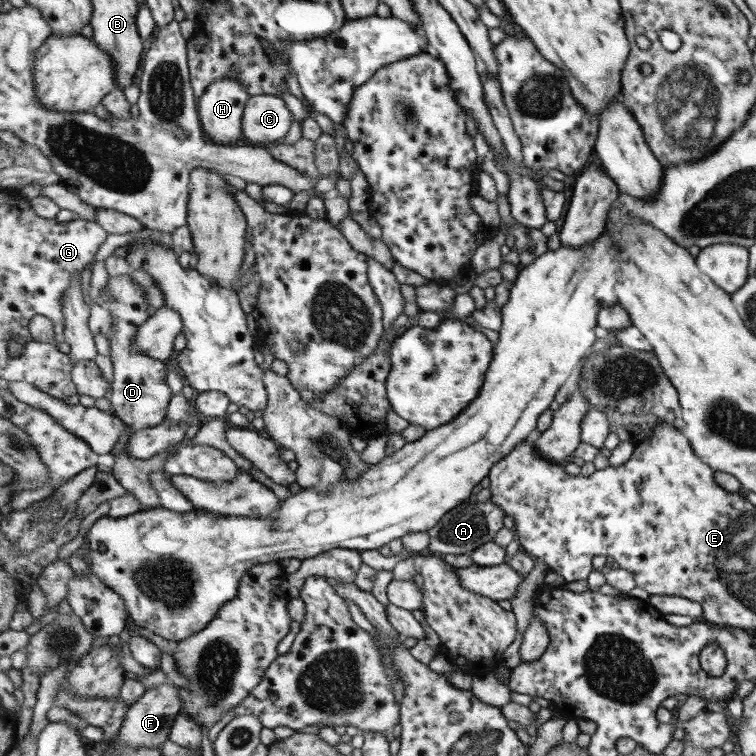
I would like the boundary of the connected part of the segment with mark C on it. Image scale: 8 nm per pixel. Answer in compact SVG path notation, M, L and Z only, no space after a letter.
M271 94L252 96L243 114L243 135L255 146L282 142L293 119L285 98Z

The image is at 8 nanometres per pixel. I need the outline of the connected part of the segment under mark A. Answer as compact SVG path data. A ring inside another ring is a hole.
M469 499L461 505L456 506L446 514L432 530L428 531L431 536L431 543L429 543L429 552L444 556L451 555L470 555L489 542L494 541L495 536L499 530L505 528L503 520L505 520L506 512L493 503L491 500L486 502L474 502Z

